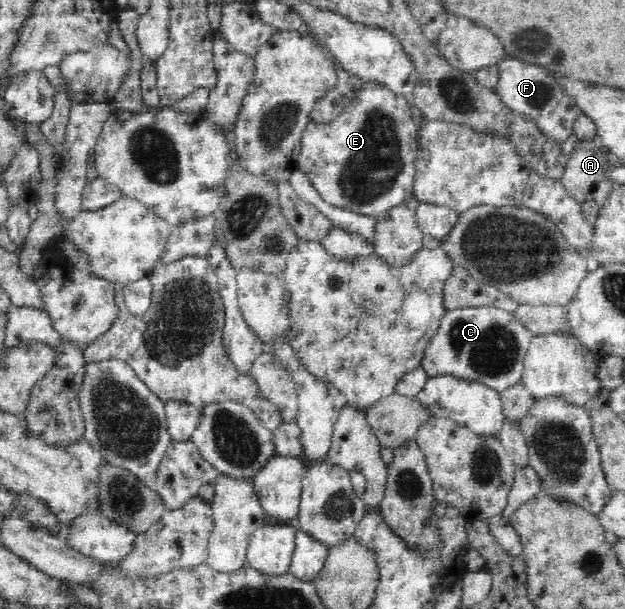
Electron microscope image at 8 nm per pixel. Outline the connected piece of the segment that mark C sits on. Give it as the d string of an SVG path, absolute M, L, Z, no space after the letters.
M476 306L446 310L438 329L425 347L420 365L429 377L452 374L481 381L501 392L521 380L524 358L534 337L515 311L503 307Z

